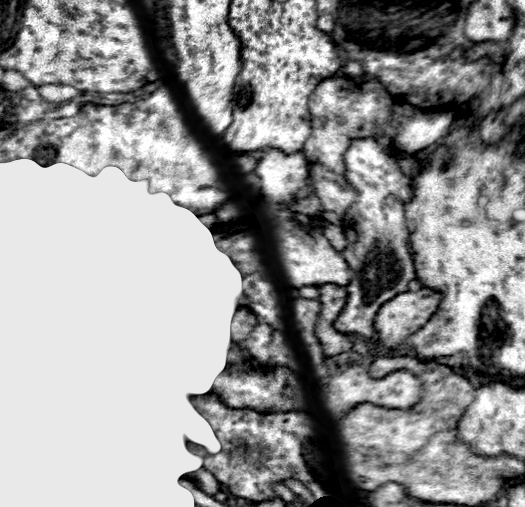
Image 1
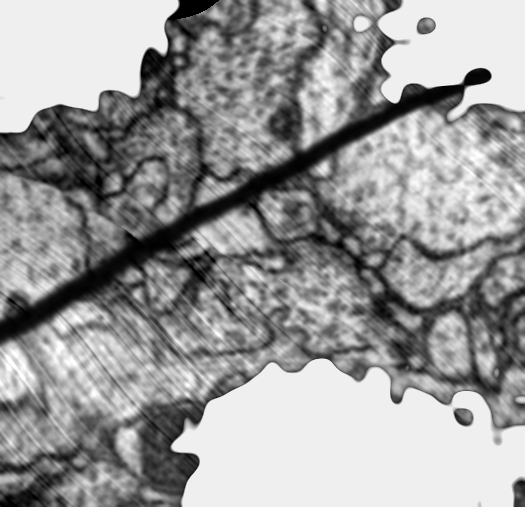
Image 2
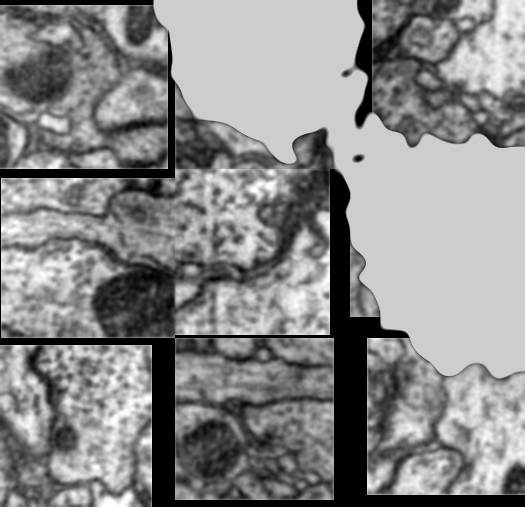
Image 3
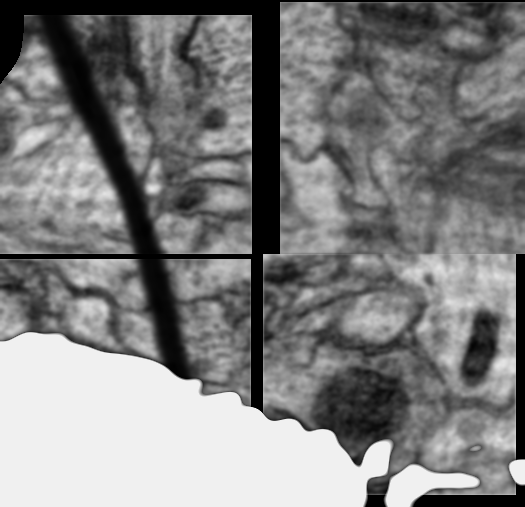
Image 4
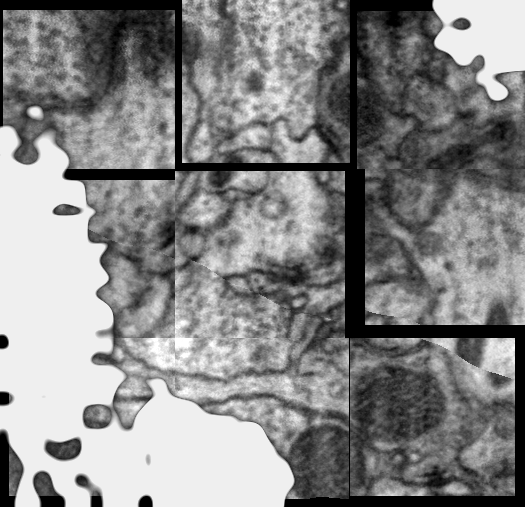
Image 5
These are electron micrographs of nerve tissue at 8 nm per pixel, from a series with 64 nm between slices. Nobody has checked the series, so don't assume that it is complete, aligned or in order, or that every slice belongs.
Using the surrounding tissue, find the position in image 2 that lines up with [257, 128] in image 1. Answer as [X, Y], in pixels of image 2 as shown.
[254, 154]

